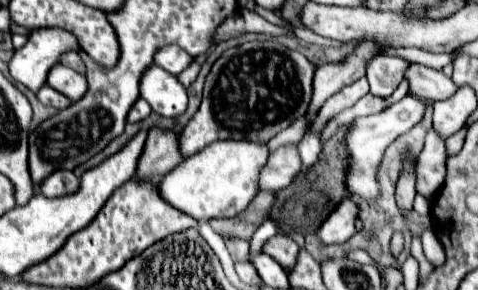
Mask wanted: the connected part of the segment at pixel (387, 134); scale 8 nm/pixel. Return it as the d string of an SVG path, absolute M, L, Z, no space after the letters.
M406 95L402 101L394 103L392 107L368 115L368 117L356 117L352 125L348 127L344 135L344 145L348 151L348 167L346 167L346 189L350 195L356 195L364 201L376 201L380 197L380 183L378 183L378 171L384 157L384 151L388 145L400 135L406 133L410 127L414 127L424 115L424 103Z

